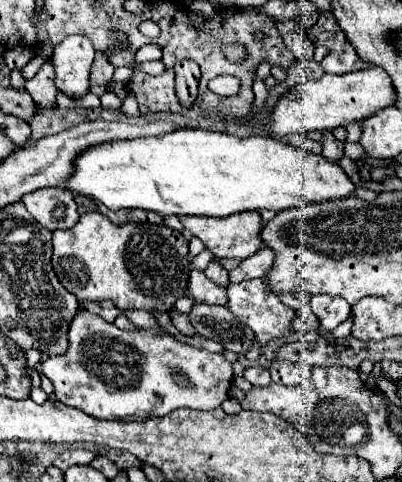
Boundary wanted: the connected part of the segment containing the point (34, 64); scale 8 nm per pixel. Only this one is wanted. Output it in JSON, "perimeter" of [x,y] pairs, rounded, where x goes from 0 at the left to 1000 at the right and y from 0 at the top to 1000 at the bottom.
{"perimeter":[[[87,114],[52,145],[60,164],[70,166],[85,160],[112,127],[114,122],[107,118]]]}

